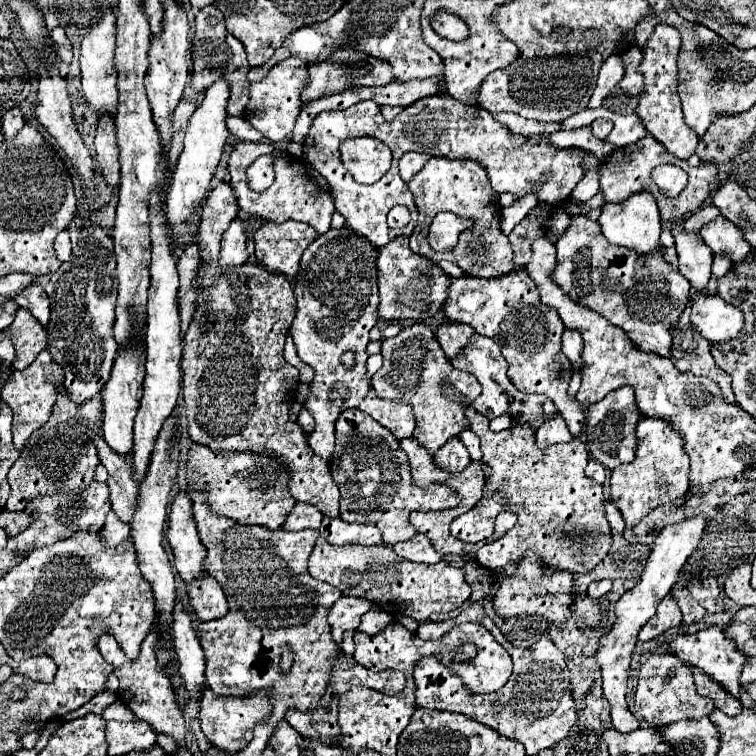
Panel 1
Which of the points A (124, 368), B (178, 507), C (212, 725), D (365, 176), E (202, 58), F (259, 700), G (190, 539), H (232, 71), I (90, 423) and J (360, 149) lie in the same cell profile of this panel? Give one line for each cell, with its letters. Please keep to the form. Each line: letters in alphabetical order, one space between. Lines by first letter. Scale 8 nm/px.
A
B G
C F
D J
E H
I

